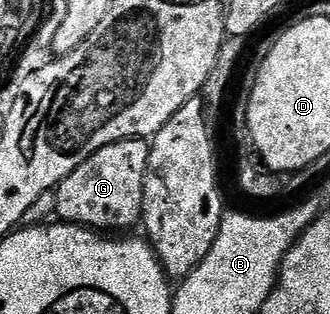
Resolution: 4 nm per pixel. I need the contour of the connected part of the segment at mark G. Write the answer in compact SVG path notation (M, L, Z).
M140 138L113 142L97 150L54 190L57 217L61 221L88 226L99 232L126 230L134 225L137 227L142 220L149 155L150 142Z

